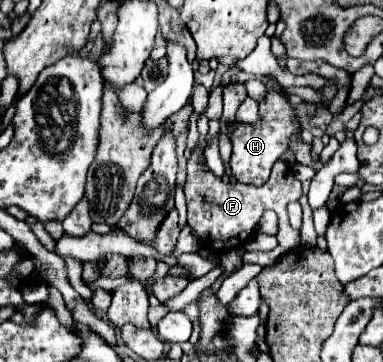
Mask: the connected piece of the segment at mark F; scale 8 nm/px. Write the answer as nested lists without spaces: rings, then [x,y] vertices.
[[[201,148],[195,150],[187,162],[187,184],[185,184],[185,198],[187,198],[187,224],[197,232],[203,246],[215,252],[231,252],[237,246],[245,244],[247,238],[255,232],[261,214],[269,208],[279,216],[279,232],[277,240],[283,250],[295,248],[299,244],[299,232],[291,228],[287,218],[287,204],[299,200],[303,196],[301,182],[295,178],[291,168],[283,162],[277,162],[271,178],[263,186],[247,186],[241,182],[225,184],[221,178],[211,174],[199,162]]]

